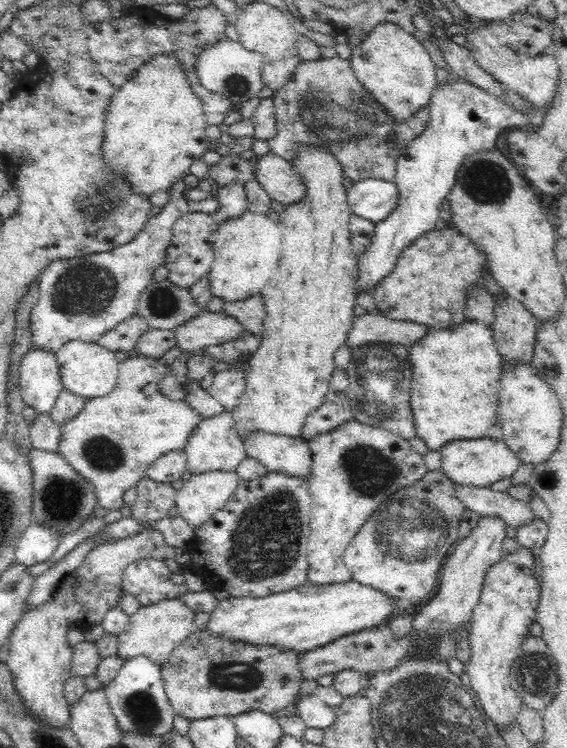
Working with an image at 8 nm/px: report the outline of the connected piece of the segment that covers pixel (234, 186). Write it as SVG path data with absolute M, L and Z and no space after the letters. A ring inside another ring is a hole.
M230 182L226 186L218 187L216 212L211 215L213 219L221 225L232 218L242 216L244 211L249 208L249 202L243 187L239 182Z

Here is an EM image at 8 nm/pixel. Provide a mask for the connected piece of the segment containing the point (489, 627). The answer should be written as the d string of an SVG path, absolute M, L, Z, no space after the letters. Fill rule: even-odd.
M520 547L517 551L503 555L494 566L488 568L481 590L480 600L474 607L470 620L469 647L471 657L465 665L465 672L470 678L471 689L476 693L483 712L496 725L504 730L507 725L517 720L523 701L517 696L510 682L510 671L515 658L520 656L520 649L525 638L536 631L536 617L541 587L534 577L534 557L539 551Z

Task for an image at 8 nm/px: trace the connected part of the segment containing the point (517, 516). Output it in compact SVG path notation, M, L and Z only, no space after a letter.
M455 483L456 497L467 509L474 510L480 517L498 516L509 527L518 529L532 523L534 511L529 501L519 501L508 495L507 491L499 492L489 487L476 488Z

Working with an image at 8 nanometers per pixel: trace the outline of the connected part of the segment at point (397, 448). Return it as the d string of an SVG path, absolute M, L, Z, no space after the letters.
M354 418L330 432L314 436L307 443L311 452L309 491L314 502L307 582L318 586L350 582L353 578L343 559L346 547L374 510L397 490L420 480L427 466L423 455L414 450L409 439L362 424Z

